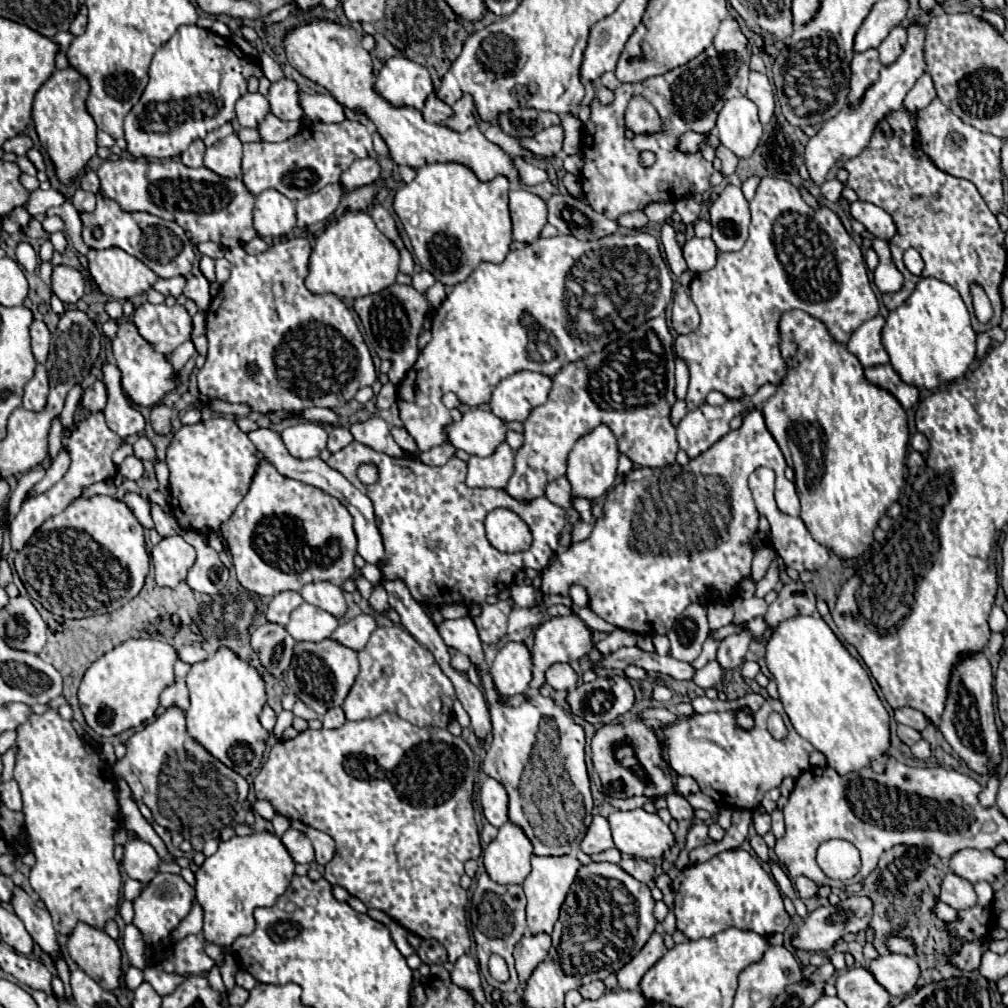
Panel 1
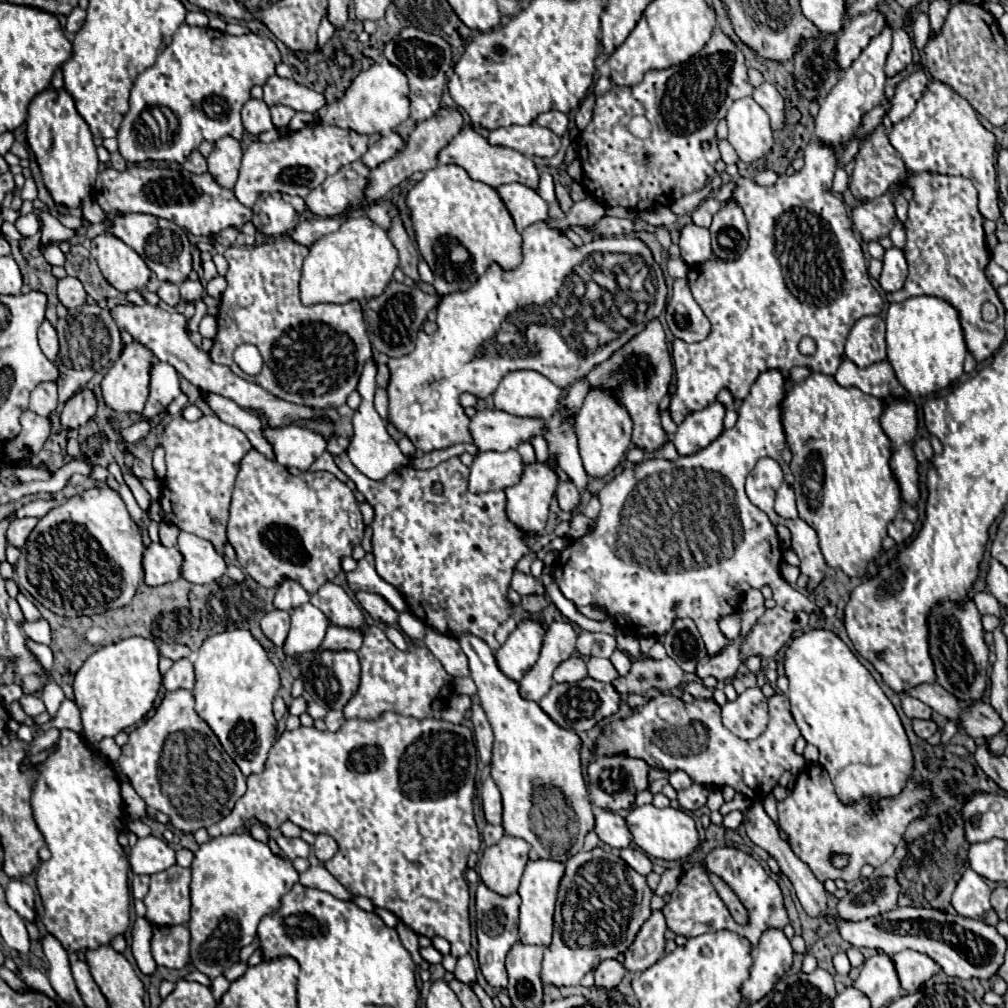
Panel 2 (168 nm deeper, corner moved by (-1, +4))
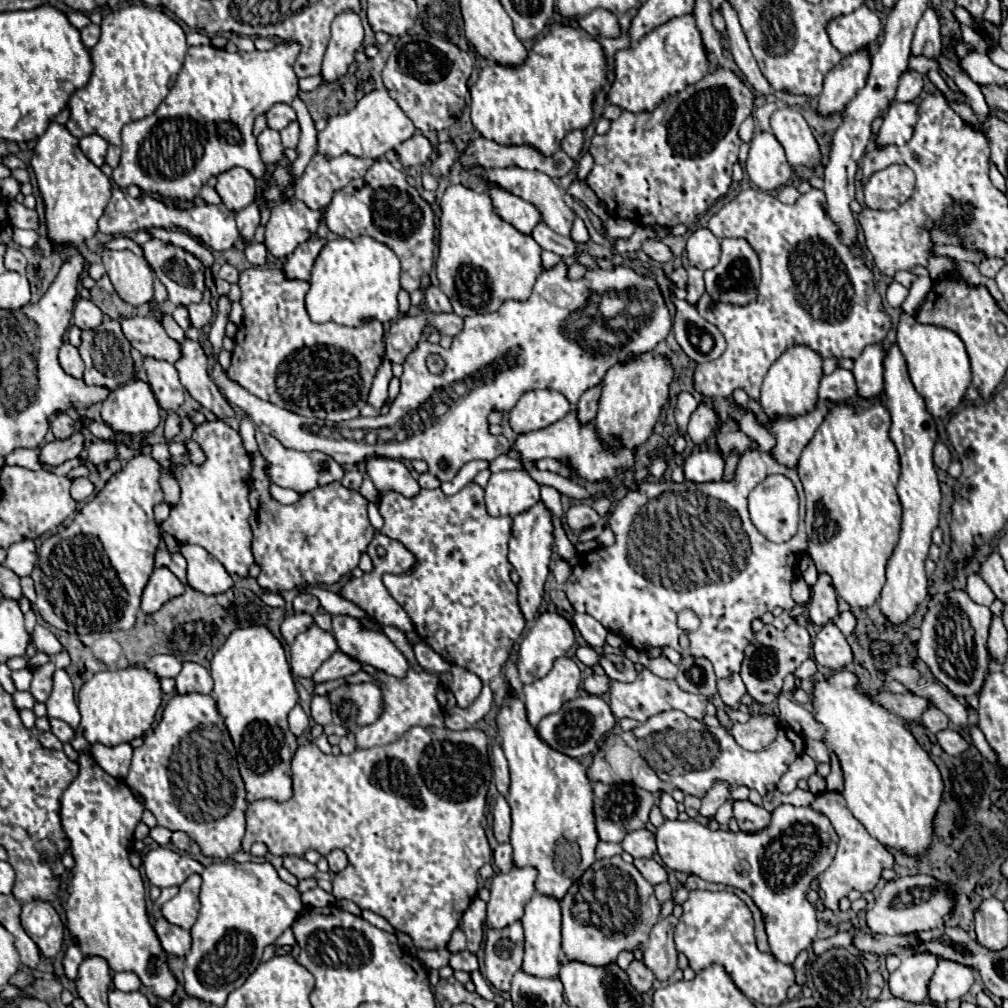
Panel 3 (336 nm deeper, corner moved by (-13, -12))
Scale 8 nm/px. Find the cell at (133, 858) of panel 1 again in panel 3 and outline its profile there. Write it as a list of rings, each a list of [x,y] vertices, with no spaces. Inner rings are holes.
[[[154,848],[150,850],[144,860],[144,874],[152,886],[158,888],[170,888],[180,886],[188,876],[200,874],[204,870],[202,864],[196,860],[182,856],[170,848]]]

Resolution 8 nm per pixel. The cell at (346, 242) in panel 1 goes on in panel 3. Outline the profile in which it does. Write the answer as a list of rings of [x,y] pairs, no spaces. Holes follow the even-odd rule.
[[[370,236],[336,238],[322,248],[314,262],[306,310],[316,324],[336,322],[342,326],[360,326],[368,318],[392,322],[400,316],[396,300],[400,288],[400,260],[386,244]]]

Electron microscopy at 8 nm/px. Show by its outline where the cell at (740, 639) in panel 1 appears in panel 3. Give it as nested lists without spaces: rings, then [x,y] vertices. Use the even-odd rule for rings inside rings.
[[[734,674],[726,680],[718,680],[718,694],[726,706],[738,704],[740,698],[746,694],[746,686],[742,684],[740,674]]]

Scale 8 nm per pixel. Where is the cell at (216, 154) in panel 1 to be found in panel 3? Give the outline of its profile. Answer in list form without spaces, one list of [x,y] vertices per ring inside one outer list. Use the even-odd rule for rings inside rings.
[[[230,168],[218,176],[216,192],[232,212],[238,212],[256,198],[256,180],[246,168]]]

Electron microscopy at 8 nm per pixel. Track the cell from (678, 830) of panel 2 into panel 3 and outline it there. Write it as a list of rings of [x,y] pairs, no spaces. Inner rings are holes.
[[[780,804],[772,812],[770,828],[766,828],[758,834],[744,834],[744,832],[734,834],[734,832],[722,832],[722,830],[712,832],[710,828],[706,828],[694,820],[688,820],[688,822],[664,820],[664,824],[658,826],[658,842],[656,844],[658,844],[658,856],[666,868],[672,868],[672,870],[678,870],[684,874],[696,874],[704,880],[722,882],[722,884],[730,884],[730,886],[744,890],[764,914],[770,952],[774,954],[774,958],[778,962],[792,966],[798,952],[804,948],[810,948],[810,944],[814,942],[816,926],[818,926],[816,910],[804,898],[804,894],[810,888],[810,880],[814,880],[816,874],[820,874],[828,868],[830,860],[834,858],[836,844],[838,844],[838,836],[826,816],[814,812],[808,806],[796,808],[792,804]]]

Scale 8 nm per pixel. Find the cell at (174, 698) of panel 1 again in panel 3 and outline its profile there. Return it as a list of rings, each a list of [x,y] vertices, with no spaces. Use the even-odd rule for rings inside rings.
[[[184,662],[182,672],[176,676],[176,690],[178,694],[186,694],[186,692],[210,694],[212,692],[210,672],[198,666],[196,662]]]

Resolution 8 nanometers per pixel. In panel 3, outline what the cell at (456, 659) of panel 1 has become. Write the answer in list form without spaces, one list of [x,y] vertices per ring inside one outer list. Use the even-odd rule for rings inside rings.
[[[456,664],[450,666],[450,674],[452,674],[450,692],[454,694],[458,706],[462,706],[462,708],[470,706],[478,698],[480,690],[482,690],[480,678],[476,674],[468,672],[466,668],[458,668]]]

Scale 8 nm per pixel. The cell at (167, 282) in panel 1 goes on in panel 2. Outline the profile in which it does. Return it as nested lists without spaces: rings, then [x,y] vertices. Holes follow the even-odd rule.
[[[162,282],[158,296],[162,302],[166,302],[168,306],[176,306],[180,302],[180,294],[178,294],[178,286],[170,284],[170,282]]]

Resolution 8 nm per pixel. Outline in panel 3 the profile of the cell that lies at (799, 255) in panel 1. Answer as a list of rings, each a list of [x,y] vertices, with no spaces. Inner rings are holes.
[[[748,188],[748,190],[742,190],[732,202],[724,204],[724,206],[710,218],[708,228],[710,228],[710,232],[719,240],[723,238],[746,238],[746,240],[754,246],[754,250],[756,250],[756,254],[758,254],[758,258],[760,258],[760,266],[762,266],[762,284],[758,286],[758,298],[756,298],[754,302],[750,302],[750,304],[744,304],[744,306],[740,306],[740,304],[722,304],[720,300],[712,300],[712,296],[710,296],[708,292],[704,292],[702,298],[698,300],[698,304],[696,304],[698,312],[700,312],[708,322],[712,322],[716,328],[720,328],[720,332],[722,332],[724,338],[726,338],[726,350],[724,350],[724,354],[722,354],[718,360],[712,360],[712,362],[706,362],[706,364],[698,364],[696,370],[694,370],[694,376],[692,376],[694,390],[696,390],[698,394],[702,394],[704,398],[710,398],[710,400],[728,400],[736,388],[742,388],[752,400],[758,400],[758,398],[760,398],[760,386],[762,386],[762,380],[764,380],[764,376],[766,376],[766,370],[768,370],[788,348],[792,348],[792,346],[808,346],[810,350],[818,352],[818,356],[822,356],[824,360],[826,360],[826,358],[852,358],[852,360],[854,360],[854,358],[858,358],[858,356],[862,354],[862,350],[864,350],[868,344],[882,342],[882,340],[886,338],[886,334],[890,332],[890,328],[892,328],[892,318],[884,312],[882,300],[880,300],[878,292],[874,292],[874,290],[876,290],[876,286],[874,286],[874,274],[872,274],[870,266],[866,264],[866,258],[862,256],[862,250],[860,250],[858,246],[846,246],[846,244],[842,244],[842,240],[840,240],[840,236],[838,236],[840,228],[838,228],[838,224],[836,224],[834,220],[830,220],[828,212],[826,212],[826,196],[824,196],[822,190],[812,188],[810,192],[802,194],[794,204],[788,206],[788,204],[782,204],[782,202],[780,202],[774,194],[770,194],[770,192],[762,192],[762,190],[756,190],[756,188]]]

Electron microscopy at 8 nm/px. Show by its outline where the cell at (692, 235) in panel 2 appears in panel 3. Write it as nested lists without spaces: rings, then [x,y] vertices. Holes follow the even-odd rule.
[[[698,228],[686,244],[688,260],[698,270],[710,270],[718,264],[720,258],[720,242],[708,228]]]

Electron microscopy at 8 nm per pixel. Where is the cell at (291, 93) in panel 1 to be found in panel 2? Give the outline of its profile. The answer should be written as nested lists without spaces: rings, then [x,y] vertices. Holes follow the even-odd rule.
[[[274,106],[274,108],[270,108],[270,112],[272,112],[272,124],[276,128],[286,128],[288,122],[292,120],[292,116],[296,114],[292,108],[286,108],[286,106]]]

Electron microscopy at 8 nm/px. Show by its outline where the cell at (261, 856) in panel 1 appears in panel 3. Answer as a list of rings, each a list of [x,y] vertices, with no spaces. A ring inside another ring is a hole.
[[[212,862],[200,876],[200,910],[190,930],[194,942],[186,956],[184,990],[188,996],[222,1006],[228,994],[258,968],[264,948],[302,914],[304,904],[300,890],[284,882],[270,862]]]

